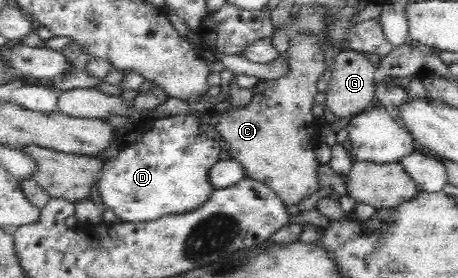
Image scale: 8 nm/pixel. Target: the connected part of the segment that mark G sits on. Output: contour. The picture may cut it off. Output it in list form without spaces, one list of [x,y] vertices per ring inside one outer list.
[[[343,51],[335,56],[323,105],[326,107],[329,120],[354,118],[371,106],[375,96],[375,80],[378,78],[378,74],[375,67],[361,55],[361,52]]]

